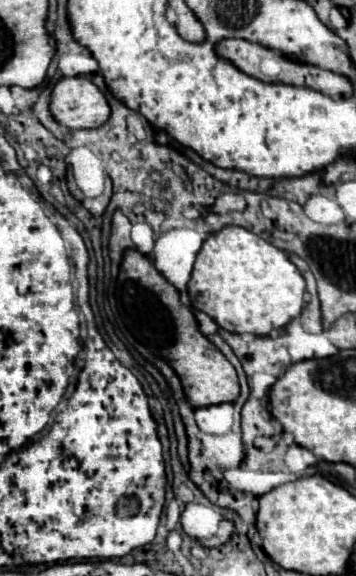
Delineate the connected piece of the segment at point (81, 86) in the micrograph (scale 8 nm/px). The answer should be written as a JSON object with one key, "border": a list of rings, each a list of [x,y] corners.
{"border":[[[85,76],[60,78],[52,88],[48,108],[54,120],[70,130],[98,128],[111,112],[103,93]]]}

